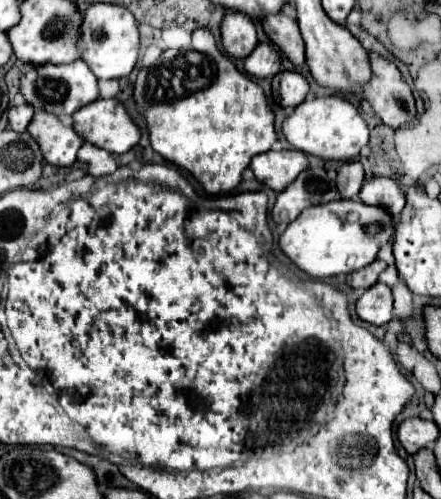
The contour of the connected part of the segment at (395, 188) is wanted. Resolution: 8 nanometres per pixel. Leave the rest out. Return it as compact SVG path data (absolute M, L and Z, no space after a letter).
M372 177L370 181L366 181L360 189L360 199L366 205L386 207L394 217L398 217L406 205L404 191L392 177Z

